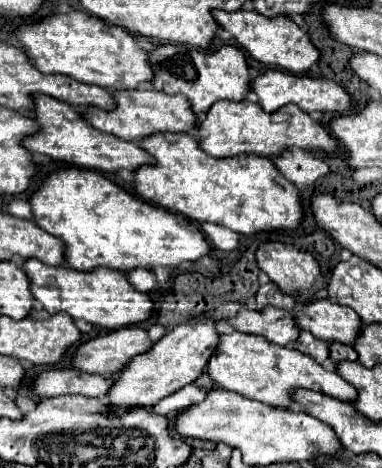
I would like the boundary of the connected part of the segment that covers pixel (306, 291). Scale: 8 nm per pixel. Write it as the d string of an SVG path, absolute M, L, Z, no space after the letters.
M269 241L269 243L261 243L255 255L257 255L259 269L263 273L267 273L273 283L277 283L281 293L293 295L299 303L311 303L313 299L317 299L317 293L327 289L327 285L323 283L323 271L319 267L317 259L311 253L307 253L307 251L299 251L293 245L271 243Z

